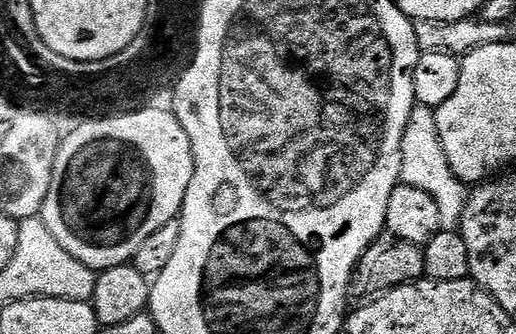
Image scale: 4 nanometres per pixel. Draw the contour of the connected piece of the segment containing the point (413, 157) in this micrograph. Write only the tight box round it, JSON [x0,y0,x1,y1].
[401,105,467,231]

